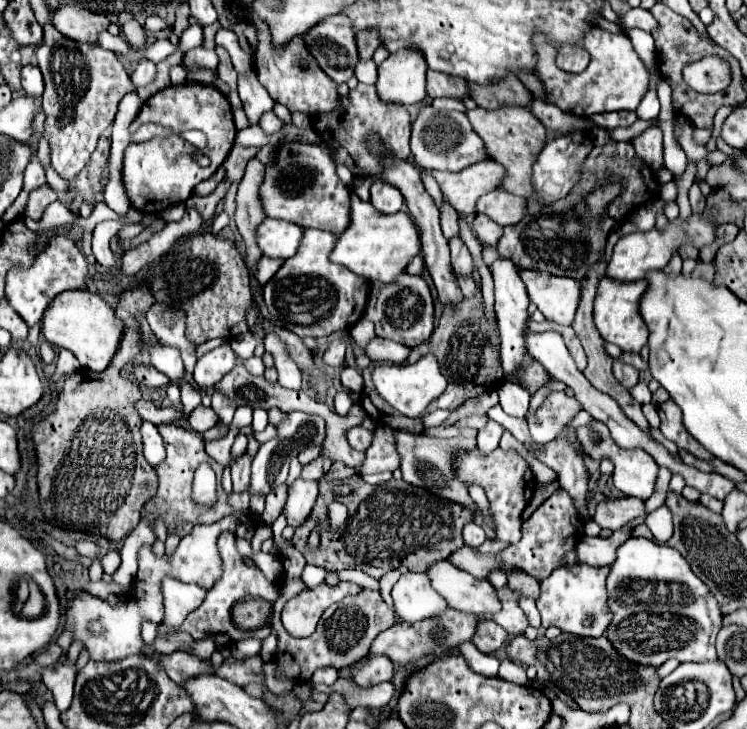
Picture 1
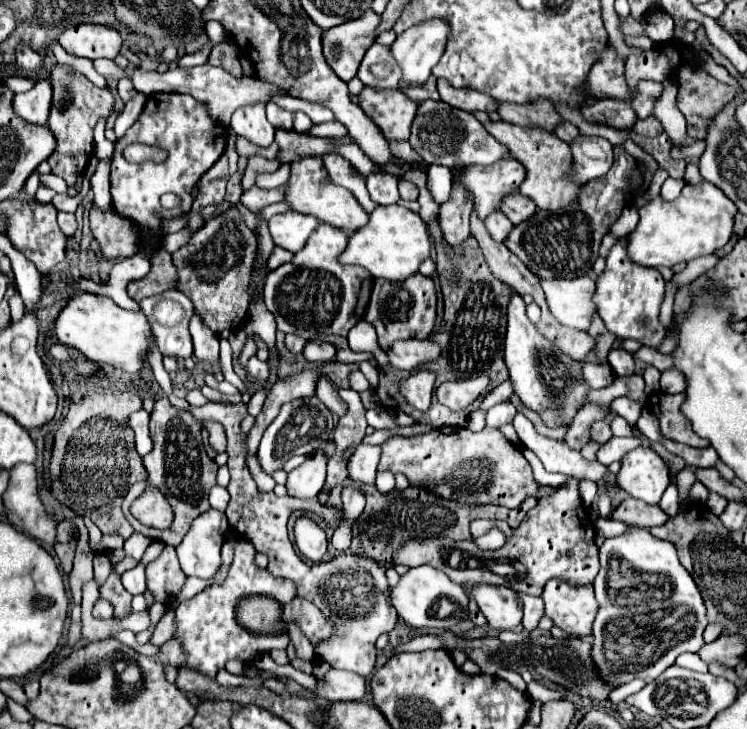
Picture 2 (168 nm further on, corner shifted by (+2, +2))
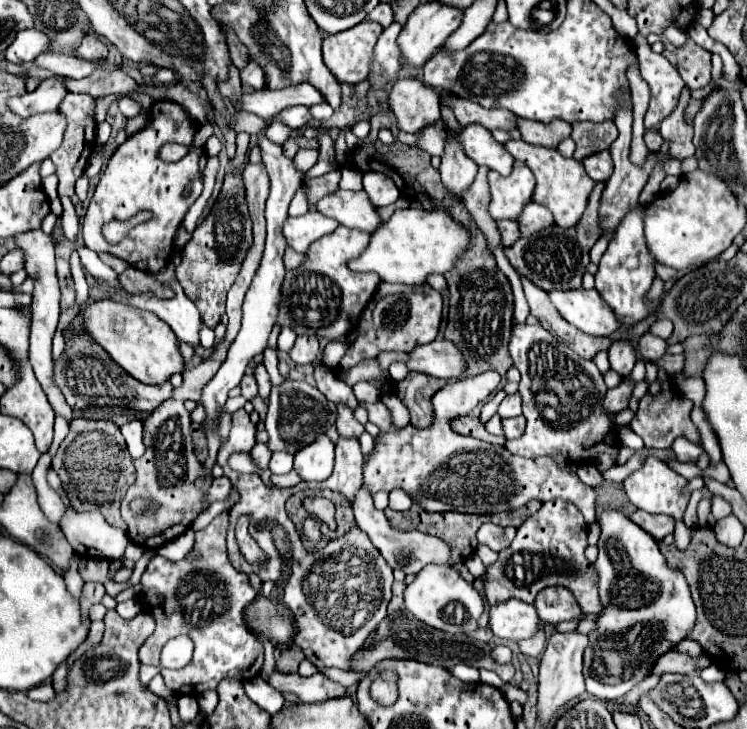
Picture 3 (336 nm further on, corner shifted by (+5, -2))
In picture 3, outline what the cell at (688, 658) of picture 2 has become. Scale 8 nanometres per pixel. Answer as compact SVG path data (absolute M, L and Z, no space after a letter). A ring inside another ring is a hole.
M711 664L702 671L702 679L706 682L724 681L725 672L716 664Z

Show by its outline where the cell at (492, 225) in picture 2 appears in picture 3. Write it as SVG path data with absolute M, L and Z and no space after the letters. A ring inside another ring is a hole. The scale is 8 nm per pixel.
M502 219L498 221L498 229L500 229L500 235L502 235L502 241L506 247L510 247L510 243L516 243L520 235L520 227L518 227L518 221L508 221L508 219Z

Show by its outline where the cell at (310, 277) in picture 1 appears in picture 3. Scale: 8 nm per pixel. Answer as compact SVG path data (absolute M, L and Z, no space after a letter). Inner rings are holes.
M338 227L332 235L324 235L308 249L308 259L302 267L288 271L282 287L282 303L278 311L278 323L292 327L298 335L316 335L330 341L346 337L356 329L358 319L380 285L380 277L374 273L354 273L348 269L348 261L362 255L370 243L370 233Z

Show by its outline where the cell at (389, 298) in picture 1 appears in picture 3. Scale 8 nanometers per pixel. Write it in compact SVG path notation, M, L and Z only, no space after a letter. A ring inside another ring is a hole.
M414 285L396 289L392 295L380 297L372 311L370 331L358 331L356 341L350 345L348 353L342 357L338 367L334 369L336 379L344 379L346 371L360 363L362 359L376 357L382 351L412 351L418 345L432 343L438 335L442 321L442 295L430 285Z

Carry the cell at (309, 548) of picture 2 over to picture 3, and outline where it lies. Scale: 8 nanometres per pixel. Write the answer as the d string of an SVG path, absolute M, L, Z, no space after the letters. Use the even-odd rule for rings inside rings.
M308 517L308 519L304 521L304 535L306 535L308 539L312 539L312 541L318 541L318 539L320 539L320 527L318 527L316 519Z

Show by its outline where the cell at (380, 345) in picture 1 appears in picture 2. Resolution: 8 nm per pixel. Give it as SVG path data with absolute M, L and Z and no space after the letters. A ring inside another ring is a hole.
M407 339L397 341L387 351L389 363L397 369L413 371L421 367L425 361L435 361L439 357L439 345L431 341L419 341L419 339Z

